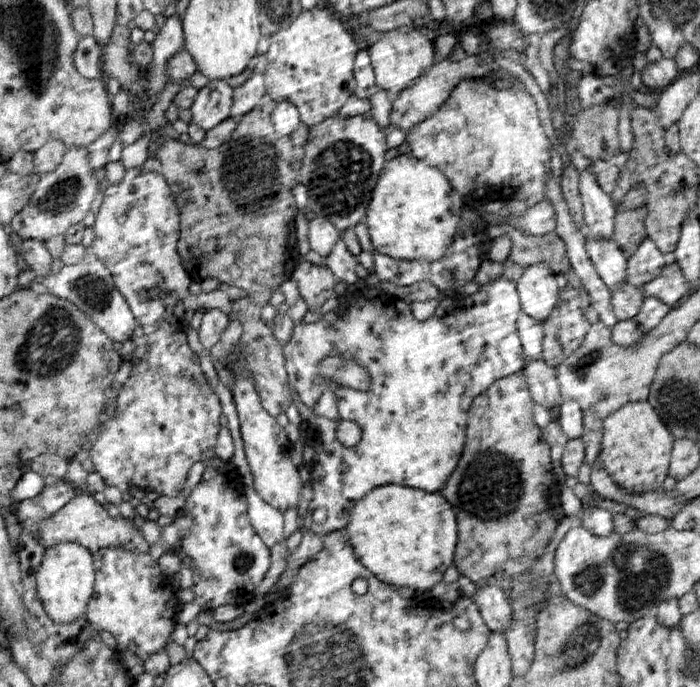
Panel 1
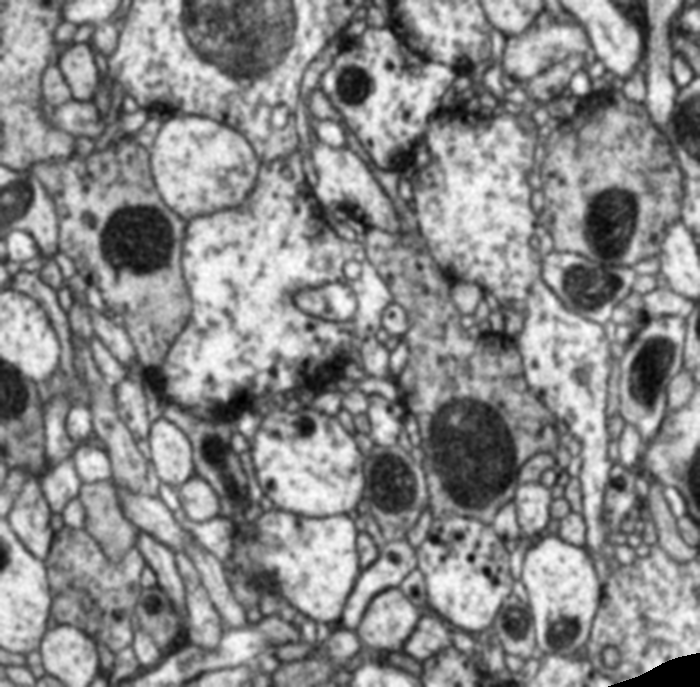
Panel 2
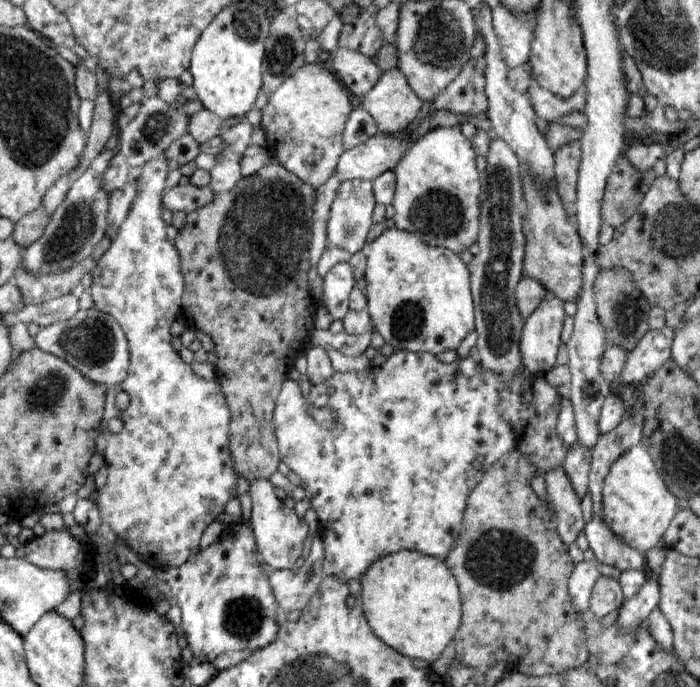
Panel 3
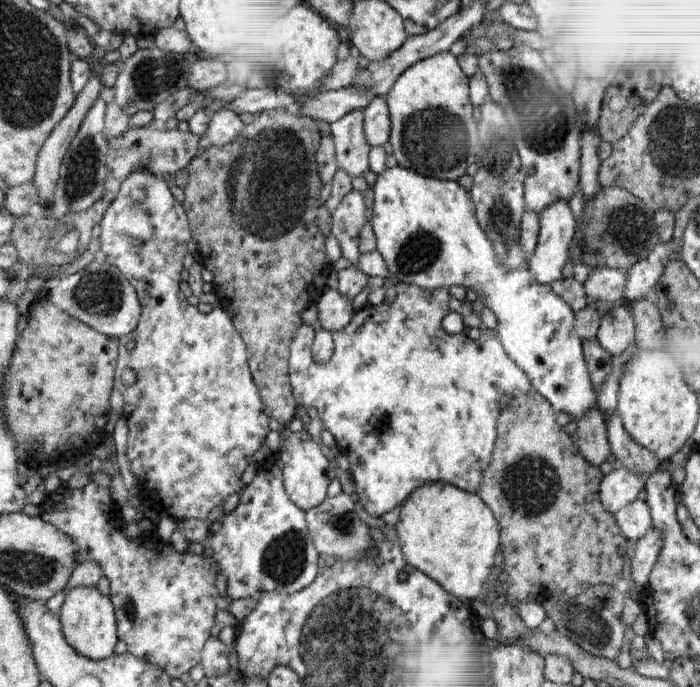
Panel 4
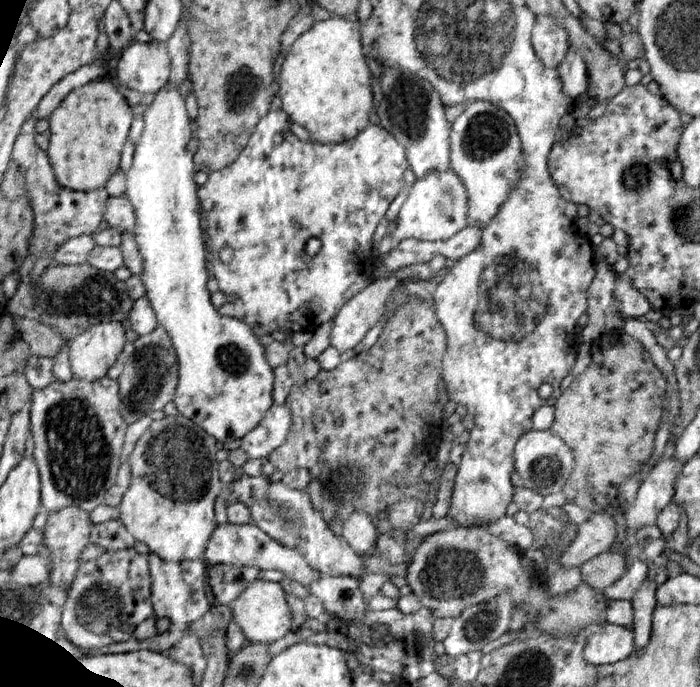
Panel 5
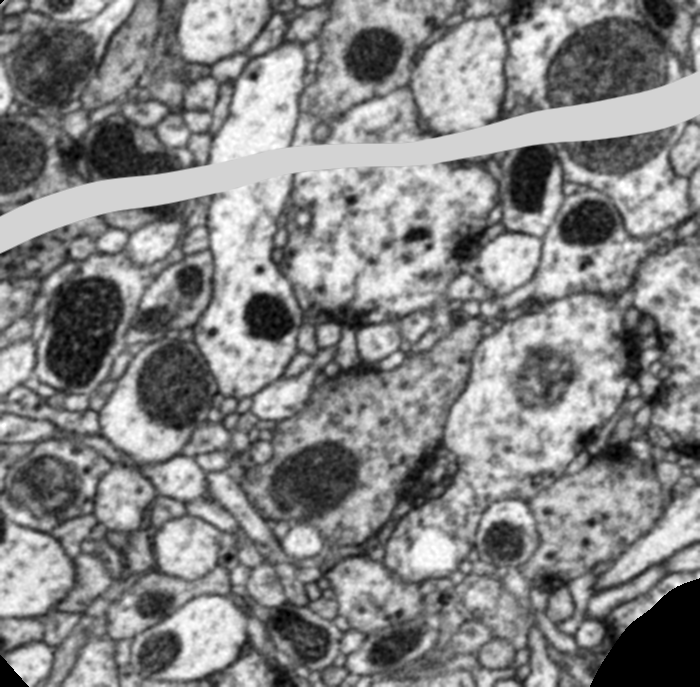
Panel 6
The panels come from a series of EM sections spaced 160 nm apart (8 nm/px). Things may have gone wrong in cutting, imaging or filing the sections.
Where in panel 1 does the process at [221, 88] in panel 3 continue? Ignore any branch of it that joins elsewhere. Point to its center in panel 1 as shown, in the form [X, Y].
[221, 27]

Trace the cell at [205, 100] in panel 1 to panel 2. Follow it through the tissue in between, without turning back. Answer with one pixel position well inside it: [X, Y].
[532, 501]

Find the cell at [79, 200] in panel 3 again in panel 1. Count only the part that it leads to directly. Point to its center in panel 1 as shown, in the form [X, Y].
[62, 198]

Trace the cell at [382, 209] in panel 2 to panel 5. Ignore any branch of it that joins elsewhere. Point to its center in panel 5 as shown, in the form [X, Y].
[435, 208]

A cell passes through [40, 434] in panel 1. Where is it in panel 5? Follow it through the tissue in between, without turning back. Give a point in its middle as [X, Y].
[609, 416]

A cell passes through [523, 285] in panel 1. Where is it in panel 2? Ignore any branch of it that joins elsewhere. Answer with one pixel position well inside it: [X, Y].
[170, 450]

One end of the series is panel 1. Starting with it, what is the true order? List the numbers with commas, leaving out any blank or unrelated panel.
1, 2, 3, 4, 6, 5

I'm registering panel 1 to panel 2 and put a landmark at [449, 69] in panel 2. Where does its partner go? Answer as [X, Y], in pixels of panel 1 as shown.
[151, 542]

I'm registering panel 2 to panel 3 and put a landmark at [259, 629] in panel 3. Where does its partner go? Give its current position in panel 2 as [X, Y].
[323, 86]

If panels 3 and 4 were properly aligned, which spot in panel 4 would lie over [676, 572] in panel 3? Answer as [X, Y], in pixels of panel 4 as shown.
[697, 482]

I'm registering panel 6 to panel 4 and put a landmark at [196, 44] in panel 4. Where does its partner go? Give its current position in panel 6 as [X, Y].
[254, 627]

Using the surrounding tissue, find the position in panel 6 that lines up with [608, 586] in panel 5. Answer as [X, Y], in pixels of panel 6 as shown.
[510, 670]

